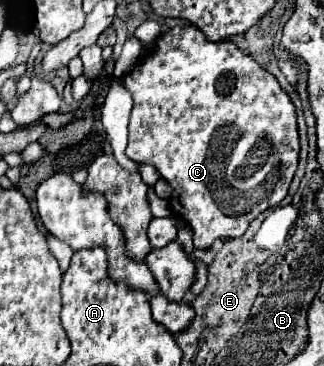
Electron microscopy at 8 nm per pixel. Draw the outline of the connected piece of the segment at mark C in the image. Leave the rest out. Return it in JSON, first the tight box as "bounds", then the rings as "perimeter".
{"bounds":[122,26,300,248],"perimeter":[[[196,26],[170,28],[158,38],[156,52],[134,66],[122,84],[134,98],[126,156],[154,166],[170,182],[170,212],[192,228],[196,248],[208,248],[216,238],[242,236],[258,214],[284,200],[300,152],[294,104],[278,80],[234,42],[206,40]]]}

